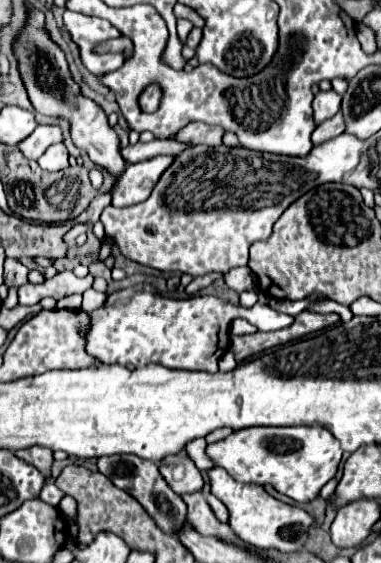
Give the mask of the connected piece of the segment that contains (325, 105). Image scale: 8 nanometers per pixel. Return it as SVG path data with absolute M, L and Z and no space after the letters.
M333 90L315 94L315 100L313 100L313 112L315 112L313 120L315 120L315 124L319 126L321 122L333 118L339 112L339 108L341 108L341 96L335 94Z

